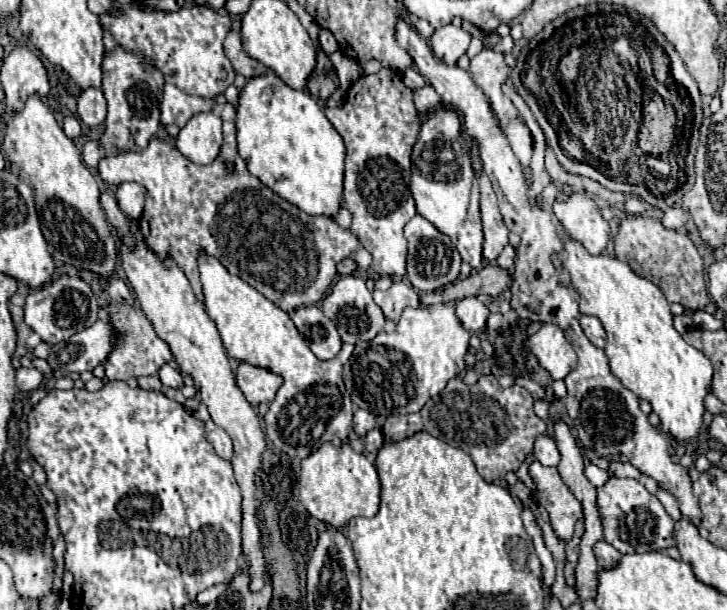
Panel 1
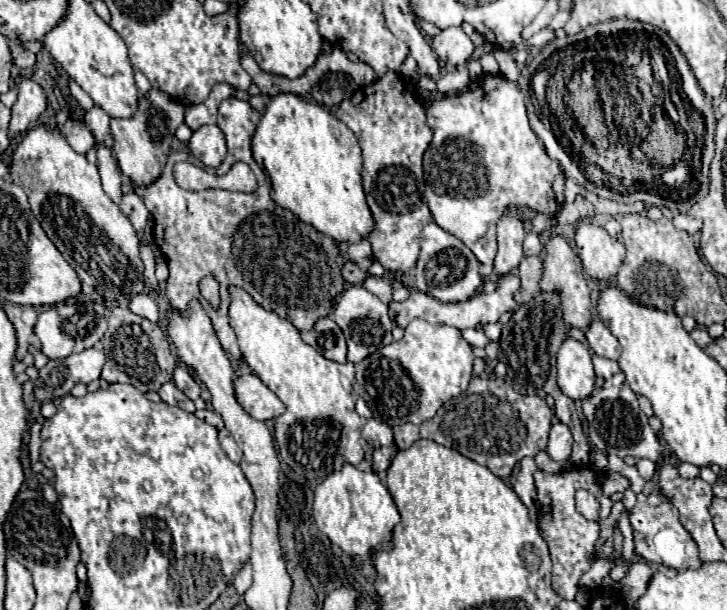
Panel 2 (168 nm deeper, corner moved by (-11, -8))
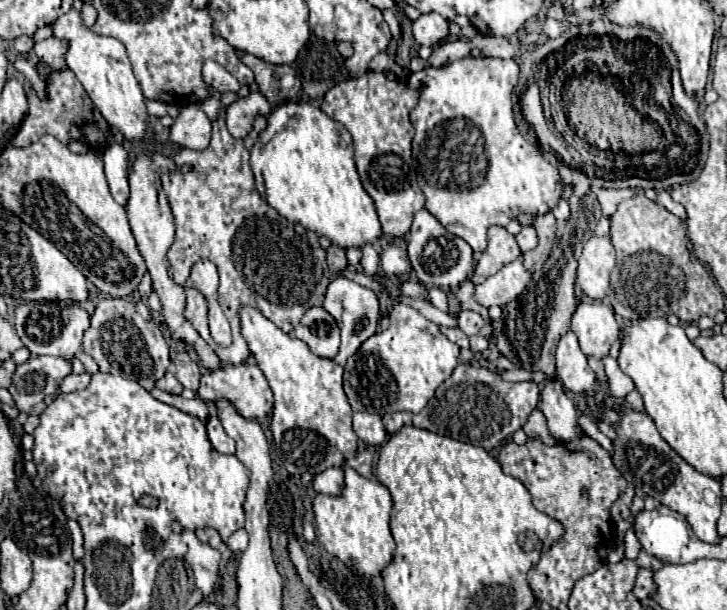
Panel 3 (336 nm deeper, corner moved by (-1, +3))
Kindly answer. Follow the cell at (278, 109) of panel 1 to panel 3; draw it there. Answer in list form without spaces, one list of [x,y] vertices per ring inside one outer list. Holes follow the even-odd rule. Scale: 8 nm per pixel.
[[[302,100],[280,104],[268,114],[268,124],[260,132],[252,150],[264,154],[262,176],[266,184],[266,200],[280,216],[284,216],[290,222],[302,224],[304,228],[316,232],[318,236],[330,238],[332,244],[342,248],[364,246],[380,238],[382,230],[374,202],[362,188],[360,176],[354,166],[352,136],[340,122],[334,122],[330,116],[326,116],[326,112]]]

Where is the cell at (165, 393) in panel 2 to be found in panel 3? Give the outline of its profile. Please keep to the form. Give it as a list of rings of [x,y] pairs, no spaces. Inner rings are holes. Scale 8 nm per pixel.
[[[166,372],[166,374],[162,376],[162,380],[156,382],[156,388],[164,390],[164,392],[172,392],[172,394],[180,394],[180,392],[182,392],[182,384],[174,378],[172,372]]]

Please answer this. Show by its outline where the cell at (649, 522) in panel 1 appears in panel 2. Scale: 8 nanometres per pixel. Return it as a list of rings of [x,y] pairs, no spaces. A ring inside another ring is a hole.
[[[640,493],[638,503],[636,503],[636,507],[632,509],[632,515],[630,515],[630,523],[634,527],[636,553],[642,555],[648,563],[666,565],[666,567],[672,567],[672,569],[678,569],[678,571],[702,567],[702,561],[698,557],[698,545],[692,539],[692,535],[682,527],[680,519],[678,519],[678,511],[672,507],[672,503],[664,501],[656,507],[652,507],[652,505],[648,505],[646,497]]]

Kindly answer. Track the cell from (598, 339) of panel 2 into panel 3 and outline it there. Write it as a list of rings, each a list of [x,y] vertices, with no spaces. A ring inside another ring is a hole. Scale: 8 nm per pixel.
[[[580,302],[572,316],[570,328],[578,336],[582,352],[592,358],[604,358],[618,338],[614,310],[612,306],[606,306],[602,302],[598,304]]]

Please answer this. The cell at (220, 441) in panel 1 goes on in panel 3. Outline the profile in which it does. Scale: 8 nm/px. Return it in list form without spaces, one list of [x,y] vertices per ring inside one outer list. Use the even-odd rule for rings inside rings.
[[[208,402],[208,408],[210,408],[210,416],[206,422],[206,430],[208,430],[208,438],[210,438],[212,446],[222,454],[234,454],[234,440],[224,432],[224,428],[216,416],[214,404]]]

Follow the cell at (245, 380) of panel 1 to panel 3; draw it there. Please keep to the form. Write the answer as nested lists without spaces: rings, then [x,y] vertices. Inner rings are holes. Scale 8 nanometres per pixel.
[[[242,362],[238,366],[226,366],[220,370],[214,370],[210,374],[204,374],[200,378],[200,388],[198,396],[202,400],[216,400],[216,398],[226,398],[234,404],[234,408],[244,416],[244,418],[264,418],[272,412],[274,396],[272,390],[266,382],[266,376],[254,362]]]

